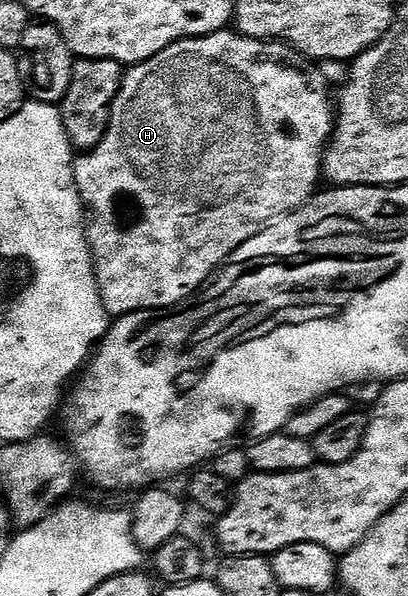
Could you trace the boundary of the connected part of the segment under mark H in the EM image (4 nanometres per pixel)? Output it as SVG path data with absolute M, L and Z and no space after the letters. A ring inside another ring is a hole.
M225 29L193 39L179 39L174 45L162 49L162 53L127 68L102 141L92 150L77 154L72 165L76 188L86 212L92 268L96 270L102 305L109 316L158 311L195 295L235 251L250 241L250 237L262 233L264 227L269 227L277 219L292 214L317 194L319 183L322 183L324 153L336 126L337 112L334 110L334 95L328 92L330 84L323 70L299 67L300 62L301 56L283 42L255 39L240 34L239 30Z

